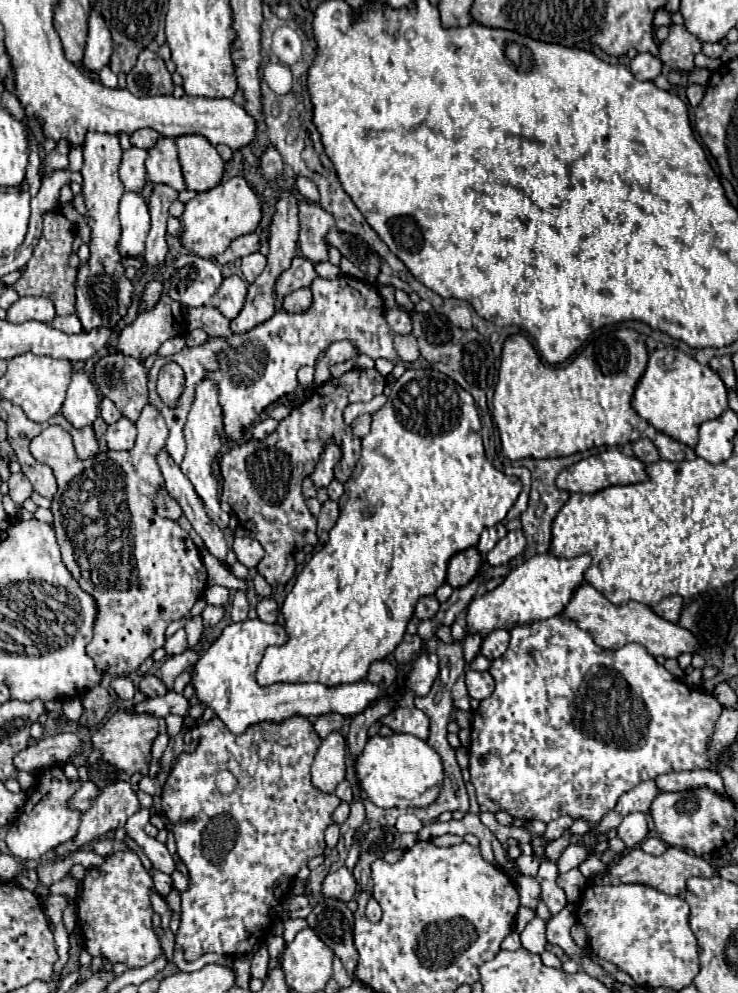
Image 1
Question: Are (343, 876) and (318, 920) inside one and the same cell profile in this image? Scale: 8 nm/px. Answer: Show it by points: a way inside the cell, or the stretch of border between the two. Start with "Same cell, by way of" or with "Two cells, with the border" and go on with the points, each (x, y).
Two cells, with the border (321, 897), (327, 896), (332, 897), (333, 899), (338, 899), (339, 901), (347, 902)

